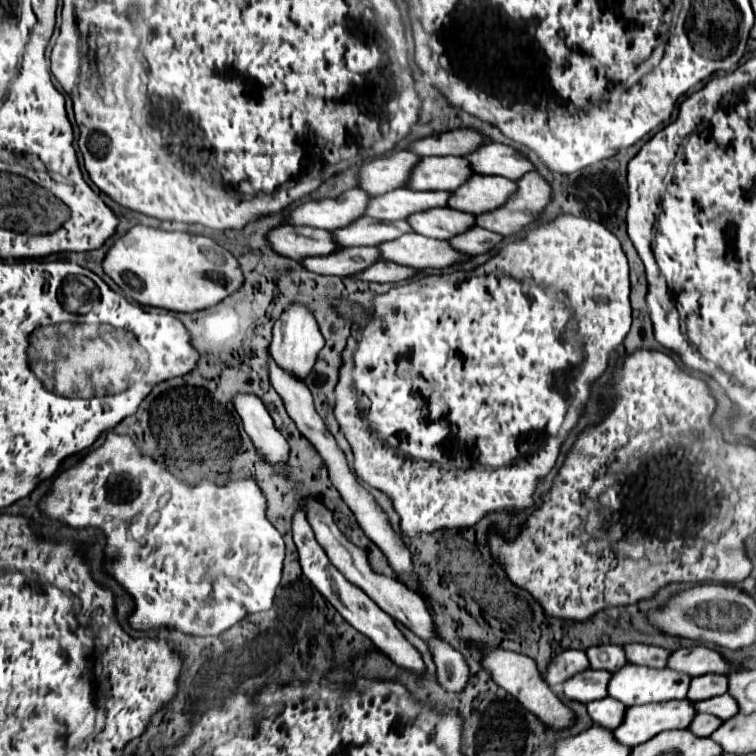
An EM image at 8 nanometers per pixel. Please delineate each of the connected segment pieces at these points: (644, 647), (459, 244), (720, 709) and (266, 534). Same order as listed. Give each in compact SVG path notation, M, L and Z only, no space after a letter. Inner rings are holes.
M626 644L626 658L632 664L644 664L644 666L652 666L652 668L664 668L668 662L668 656L672 654L668 648L662 646L652 646L652 644Z
M470 228L468 234L462 234L458 238L452 238L448 242L452 242L452 246L460 252L466 252L466 254L486 254L490 252L498 242L502 242L502 234L494 234L494 232L488 232L484 228Z
M728 692L722 694L722 696L716 696L716 698L696 702L694 706L698 706L698 712L708 712L708 714L714 714L722 720L728 720L728 718L736 716L738 710L740 710L738 702L734 702L734 698Z
M108 432L104 446L54 478L54 486L42 498L40 508L48 514L48 518L62 520L74 528L96 526L104 532L106 554L118 556L118 562L110 564L108 570L126 588L126 596L134 602L136 608L130 616L130 624L138 630L164 630L170 626L184 634L214 636L222 634L244 616L272 606L274 592L282 576L284 540L268 522L264 512L266 500L254 480L216 486L214 482L202 478L200 486L192 488L174 478L168 468L156 464L152 458L144 458L130 438ZM222 546L222 554L214 554L214 560L208 560L206 564L208 554Z

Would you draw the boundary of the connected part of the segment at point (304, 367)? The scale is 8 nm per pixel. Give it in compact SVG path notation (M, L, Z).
M290 304L282 316L280 316L280 322L274 324L274 338L272 338L272 346L270 346L270 354L274 356L274 362L288 374L292 374L294 378L300 378L300 380L306 380L316 364L316 358L318 358L318 352L322 350L324 346L324 338L318 330L318 324L312 316L310 310L306 310L306 306L302 304Z

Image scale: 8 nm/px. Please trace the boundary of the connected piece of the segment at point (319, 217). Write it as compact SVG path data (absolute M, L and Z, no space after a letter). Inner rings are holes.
M362 188L348 190L334 200L322 200L322 202L310 200L290 212L290 224L318 226L326 230L346 228L366 214L370 200L372 196Z

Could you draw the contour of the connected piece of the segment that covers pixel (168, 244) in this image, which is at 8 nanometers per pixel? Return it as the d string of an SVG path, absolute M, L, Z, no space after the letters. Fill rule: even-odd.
M134 226L108 252L104 272L142 306L172 312L196 312L216 306L244 284L238 260L208 236L188 232L166 232L160 228Z

